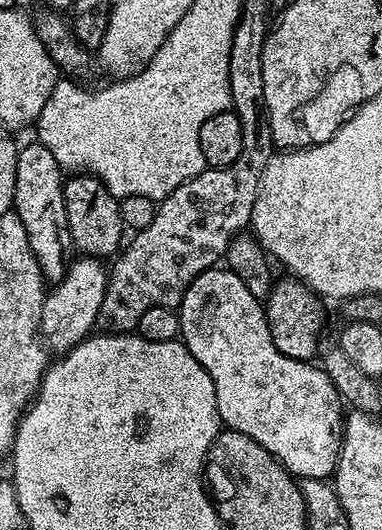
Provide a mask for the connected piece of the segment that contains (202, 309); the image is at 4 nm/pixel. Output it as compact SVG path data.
M213 267L194 279L192 286L184 292L178 312L184 346L194 359L198 359L198 363L202 363L202 367L206 367L210 379L214 379L221 422L242 435L250 435L250 439L266 447L266 451L273 453L293 477L331 478L336 472L340 439L344 435L346 413L340 410L340 393L323 369L306 361L290 359L274 347L261 298L250 295L250 291L246 291L246 283L242 283L242 279L238 279L231 269Z

